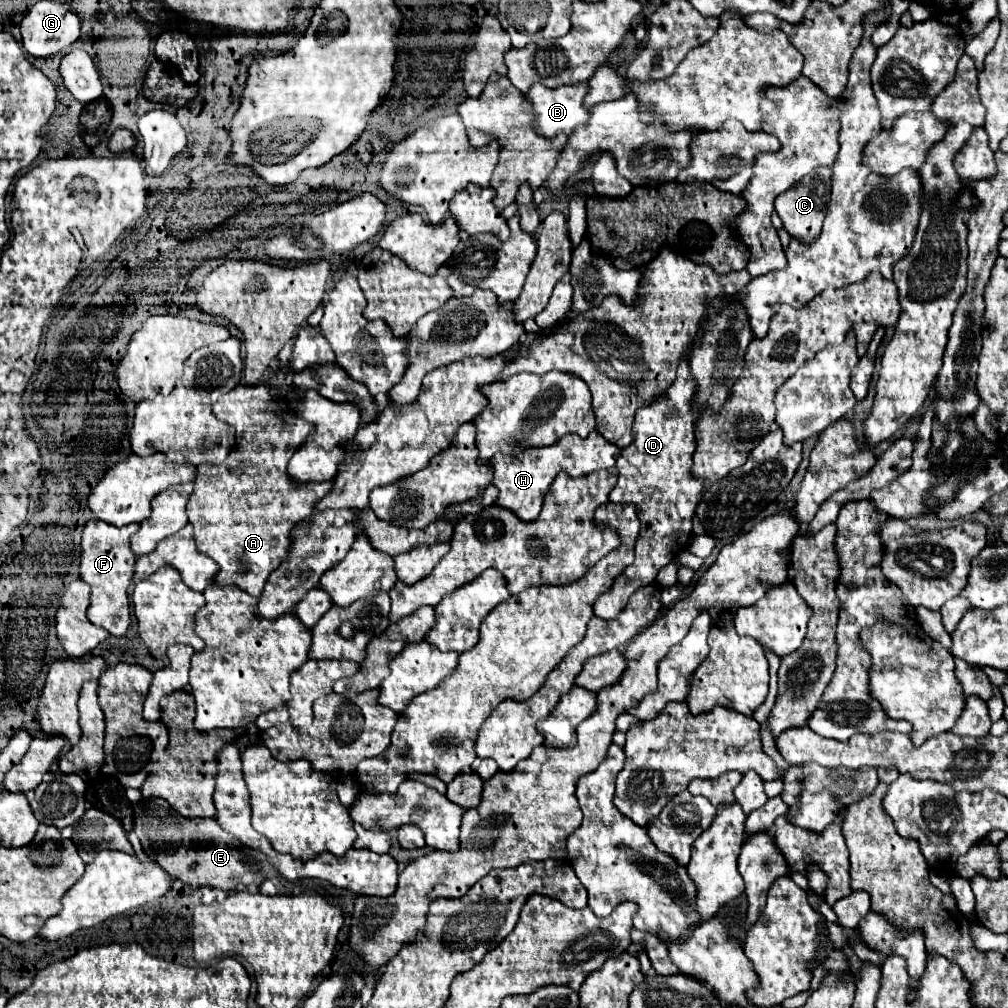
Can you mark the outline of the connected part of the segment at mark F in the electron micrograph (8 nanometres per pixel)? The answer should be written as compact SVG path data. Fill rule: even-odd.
M89 521L83 529L83 543L81 543L81 565L79 575L91 587L91 605L87 609L87 617L93 625L107 629L115 637L123 637L129 621L129 585L133 577L136 556L129 547L129 537L135 533L139 525L125 525L113 527L101 521Z

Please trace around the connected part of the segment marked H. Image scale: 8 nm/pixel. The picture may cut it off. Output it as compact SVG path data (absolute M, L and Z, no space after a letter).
M593 431L587 439L581 439L577 435L565 435L561 441L549 447L531 447L525 449L519 455L503 455L497 453L489 465L493 469L493 485L499 489L497 505L513 511L521 521L529 523L535 521L541 513L543 497L557 477L559 471L567 471L573 477L581 477L587 473L595 473L601 469L611 469L615 465L615 459L619 455L619 447L603 439L601 433Z

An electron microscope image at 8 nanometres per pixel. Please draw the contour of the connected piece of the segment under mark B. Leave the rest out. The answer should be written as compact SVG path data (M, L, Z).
M587 81L557 89L533 85L525 93L525 97L537 113L535 131L543 137L555 137L557 133L571 135L577 125L589 119L591 109L583 105L583 97L587 95L587 91Z

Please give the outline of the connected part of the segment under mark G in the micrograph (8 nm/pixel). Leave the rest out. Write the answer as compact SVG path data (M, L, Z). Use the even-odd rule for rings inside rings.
M39 1L21 19L23 47L33 57L49 57L71 49L79 39L81 23L65 3Z

